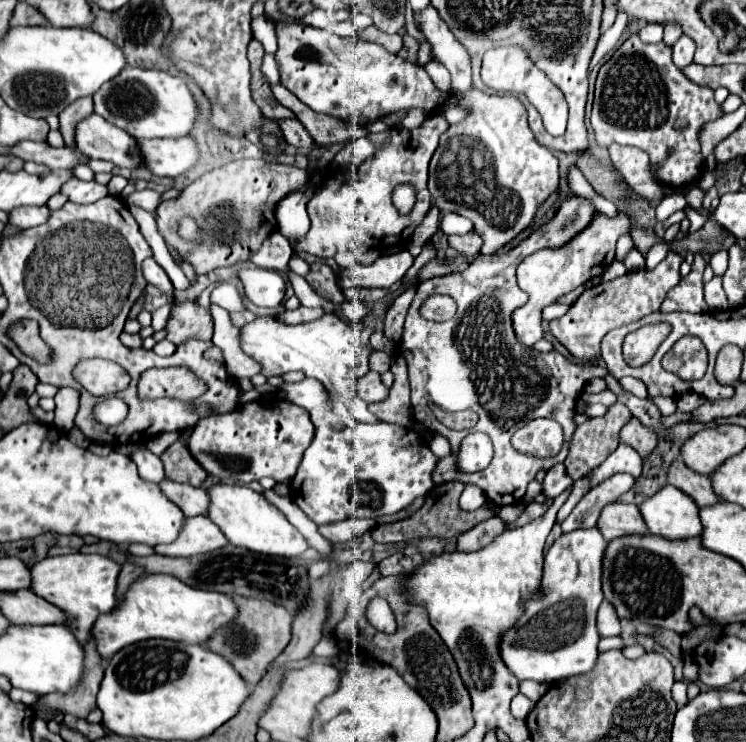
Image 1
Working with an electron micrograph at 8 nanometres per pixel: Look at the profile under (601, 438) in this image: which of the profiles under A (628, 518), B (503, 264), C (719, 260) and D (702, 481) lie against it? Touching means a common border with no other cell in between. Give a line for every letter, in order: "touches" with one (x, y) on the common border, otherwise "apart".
A: apart
B: touches (569, 444)
C: apart
D: apart

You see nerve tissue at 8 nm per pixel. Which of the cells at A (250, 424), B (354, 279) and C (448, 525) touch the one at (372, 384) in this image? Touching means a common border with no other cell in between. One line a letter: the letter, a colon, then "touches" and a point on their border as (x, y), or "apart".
A: apart
B: apart
C: apart

